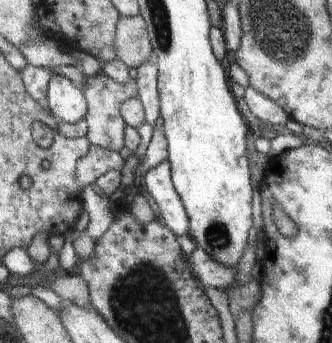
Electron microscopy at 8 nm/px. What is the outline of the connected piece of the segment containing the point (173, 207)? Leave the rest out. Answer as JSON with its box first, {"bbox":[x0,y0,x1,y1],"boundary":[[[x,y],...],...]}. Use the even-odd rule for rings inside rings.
{"bbox":[140,160,189,235],"boundary":[[[169,160],[149,169],[140,184],[152,195],[160,209],[160,219],[175,235],[188,235],[189,225],[184,204],[170,177]]]}

